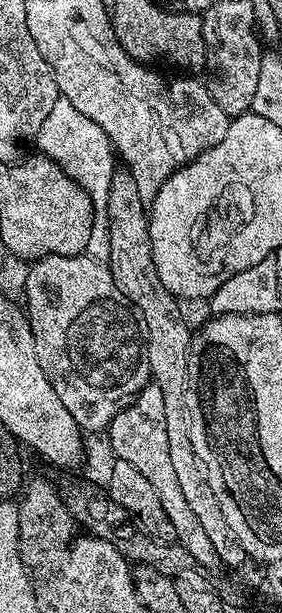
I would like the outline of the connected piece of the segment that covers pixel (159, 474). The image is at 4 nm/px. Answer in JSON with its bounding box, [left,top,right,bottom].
[108,387,192,512]

